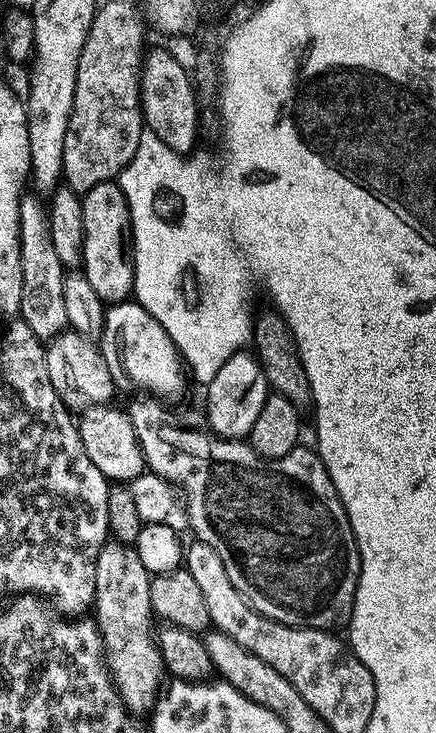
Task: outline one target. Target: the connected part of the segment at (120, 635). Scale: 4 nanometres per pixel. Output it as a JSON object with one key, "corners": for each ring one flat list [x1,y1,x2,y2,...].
{"corners":[[112,538,102,546,96,563,95,608,94,619,104,640,104,656,113,684,133,713,151,713,158,699,154,690,162,661,157,641,150,632,150,618,154,614,150,602,150,574,146,566,142,566,142,558,138,558,133,545]]}

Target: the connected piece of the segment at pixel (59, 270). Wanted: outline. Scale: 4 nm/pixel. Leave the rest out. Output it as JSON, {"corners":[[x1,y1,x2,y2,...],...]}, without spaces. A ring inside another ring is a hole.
{"corners":[[25,195,20,201,20,261,22,262,22,298,20,299,19,319,34,330,34,334,41,338,51,338,56,333,65,329,68,324,66,314,66,298,64,297,63,284,66,265,54,254,54,242,50,238,48,229,48,213,45,205,40,205,35,195]]}

